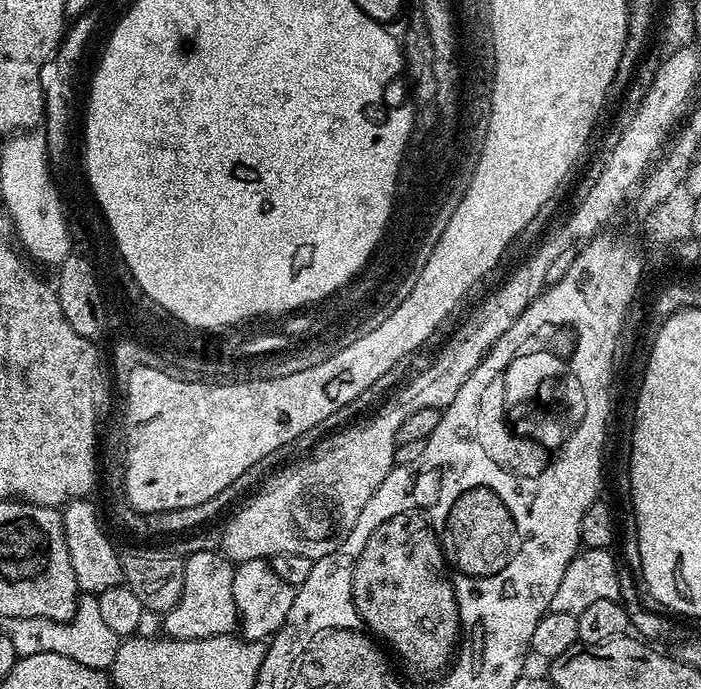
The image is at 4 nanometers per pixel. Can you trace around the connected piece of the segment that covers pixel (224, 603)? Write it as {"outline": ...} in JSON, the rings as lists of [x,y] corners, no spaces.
{"outline":[[[219,551],[216,552],[192,552],[186,556],[182,594],[173,608],[169,612],[163,613],[162,616],[165,637],[174,640],[201,640],[211,636],[227,636],[237,631],[238,613],[234,602],[234,574],[236,570],[233,561]]]}

